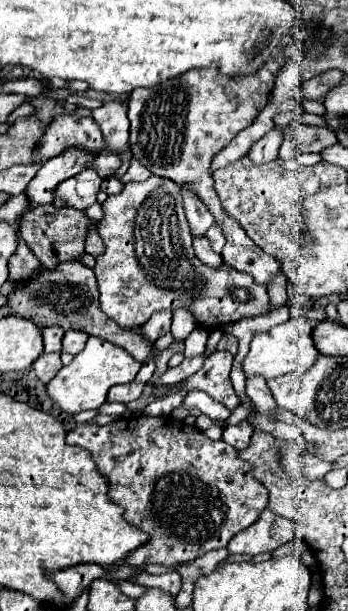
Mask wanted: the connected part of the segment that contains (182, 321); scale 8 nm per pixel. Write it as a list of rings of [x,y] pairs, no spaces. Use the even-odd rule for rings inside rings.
[[[177,309],[177,311],[173,311],[171,333],[173,333],[175,341],[185,341],[187,335],[195,327],[197,327],[197,321],[193,321],[193,313],[189,313],[189,309]]]

